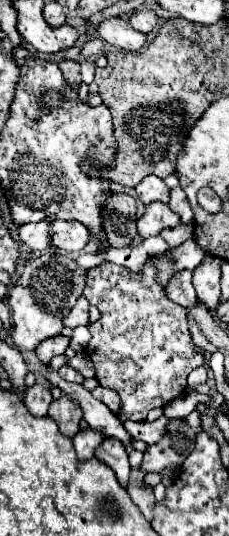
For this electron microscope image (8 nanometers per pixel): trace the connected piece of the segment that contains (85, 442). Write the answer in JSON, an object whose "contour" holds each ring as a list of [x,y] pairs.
{"contour":[[[93,429],[79,431],[79,433],[73,437],[73,445],[75,445],[77,457],[83,459],[83,461],[93,459],[93,453],[95,453],[97,445],[101,445],[101,441],[103,441],[103,435],[101,435],[99,431],[93,431]]]}

